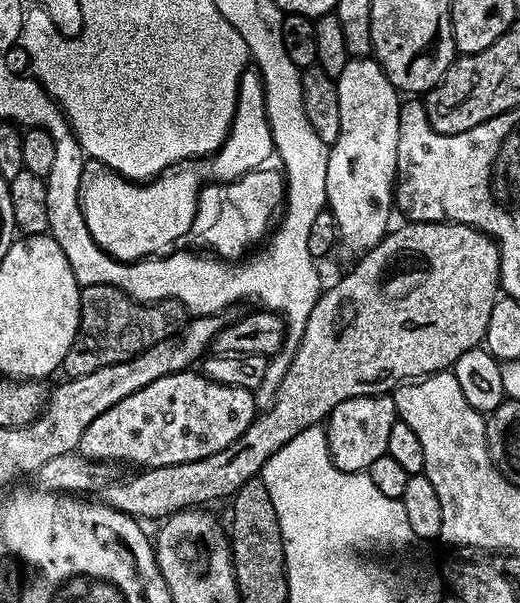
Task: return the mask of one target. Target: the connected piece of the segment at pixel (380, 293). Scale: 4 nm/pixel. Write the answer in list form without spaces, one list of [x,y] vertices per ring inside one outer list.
[[[414,221],[412,223],[405,223],[402,229],[395,229],[386,232],[385,237],[378,245],[360,254],[354,260],[357,262],[354,263],[353,270],[346,277],[339,278],[330,289],[328,286],[321,296],[317,298],[315,307],[305,324],[301,340],[296,342],[294,349],[297,350],[292,350],[287,371],[277,385],[276,393],[273,394],[273,400],[254,416],[252,423],[247,427],[247,431],[243,431],[243,435],[239,435],[239,439],[230,449],[219,451],[215,455],[207,455],[207,459],[199,459],[191,463],[179,463],[171,467],[155,467],[154,469],[139,471],[136,472],[138,474],[135,477],[129,478],[122,484],[117,483],[114,485],[114,483],[109,483],[99,493],[100,504],[107,505],[110,509],[120,513],[126,513],[134,519],[146,519],[145,517],[164,519],[171,513],[179,512],[180,509],[201,507],[209,503],[205,501],[217,501],[220,497],[225,497],[225,499],[232,498],[233,494],[239,491],[239,487],[243,487],[243,483],[247,483],[252,477],[260,474],[261,470],[265,468],[267,459],[271,459],[271,455],[275,455],[275,451],[282,449],[286,443],[291,439],[295,439],[295,435],[299,435],[304,429],[309,429],[312,425],[321,425],[328,418],[331,410],[339,407],[339,403],[343,403],[347,399],[384,397],[392,394],[393,390],[402,383],[409,383],[414,379],[428,377],[431,373],[452,370],[454,363],[459,359],[459,355],[463,355],[463,351],[471,351],[478,348],[484,342],[485,332],[487,331],[487,319],[491,319],[491,307],[497,302],[499,296],[501,252],[498,251],[496,242],[492,237],[488,237],[486,233],[472,229],[469,225],[455,225],[447,221]]]

